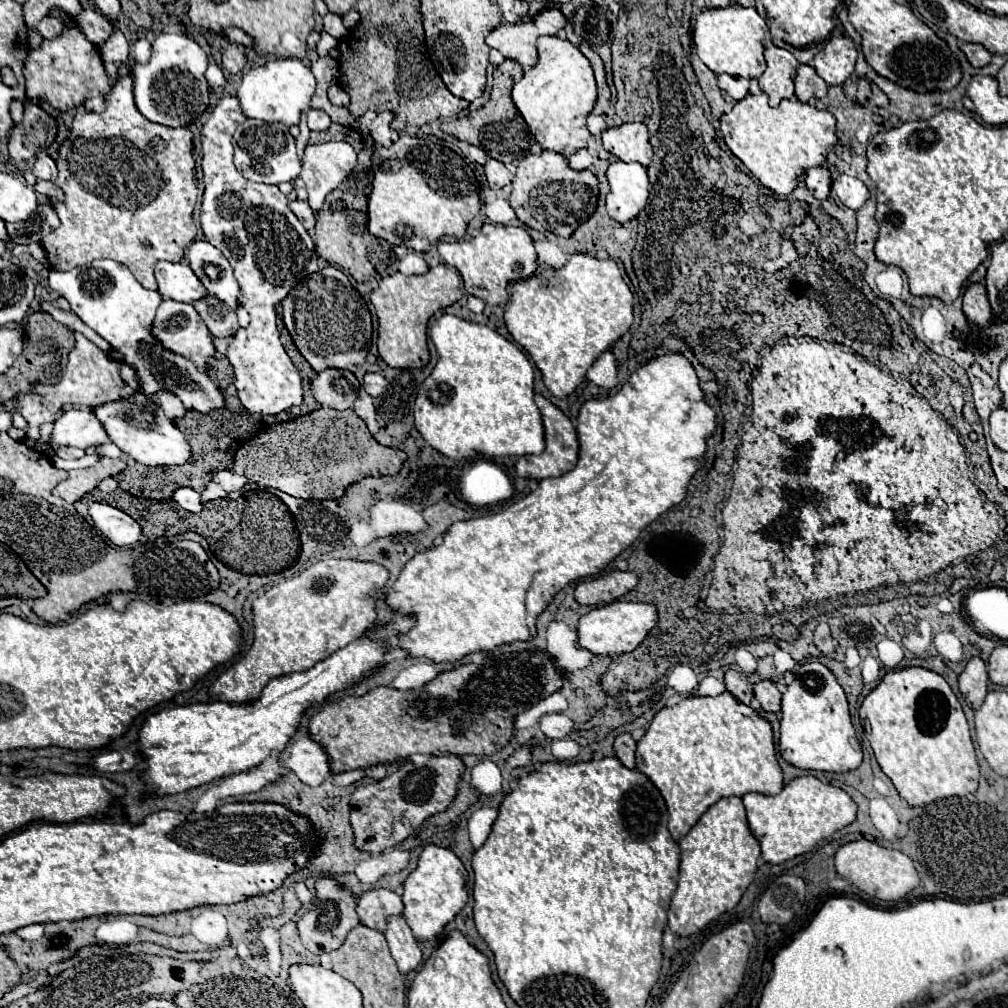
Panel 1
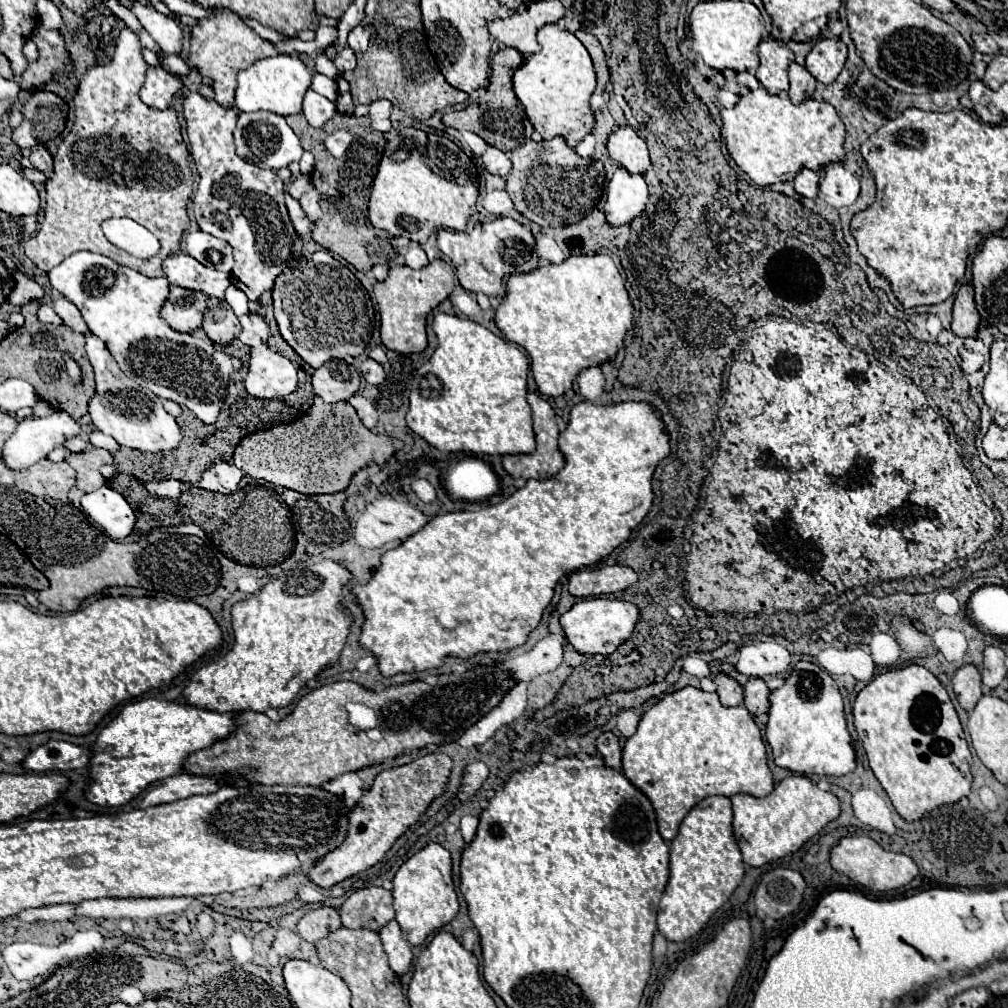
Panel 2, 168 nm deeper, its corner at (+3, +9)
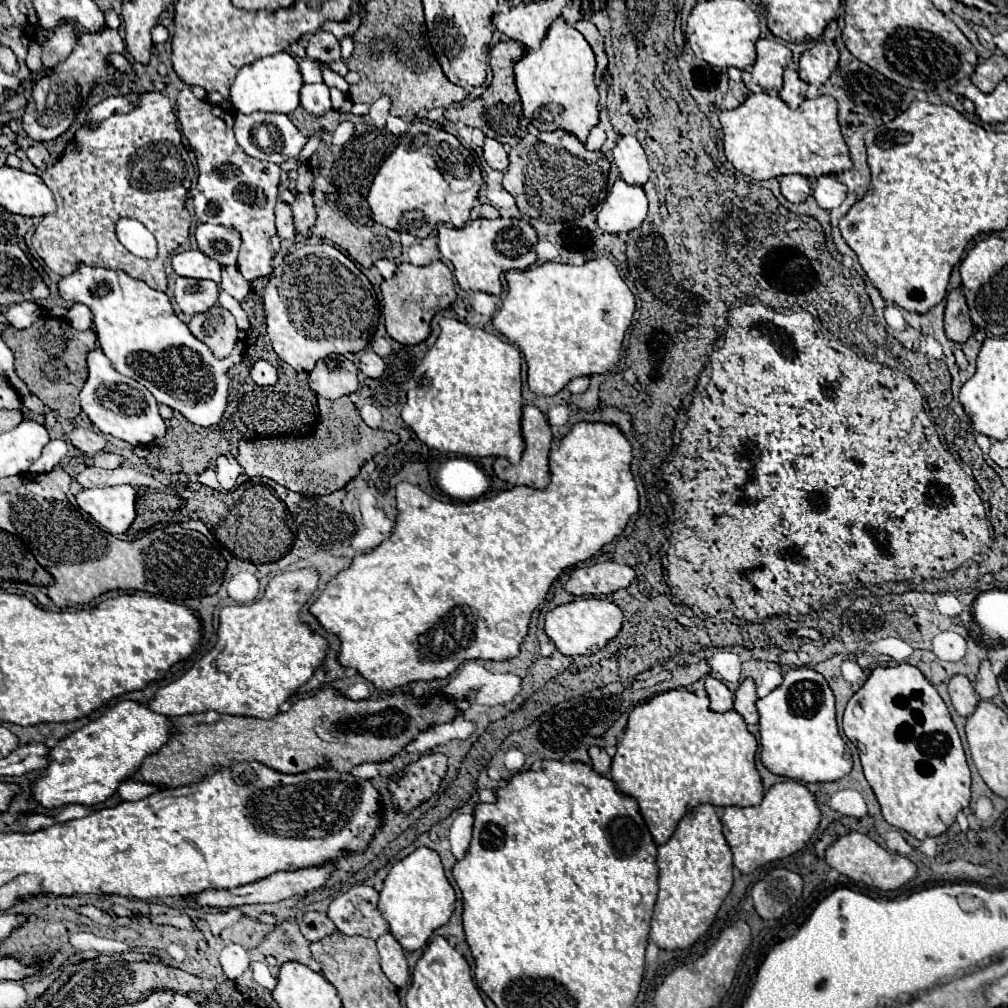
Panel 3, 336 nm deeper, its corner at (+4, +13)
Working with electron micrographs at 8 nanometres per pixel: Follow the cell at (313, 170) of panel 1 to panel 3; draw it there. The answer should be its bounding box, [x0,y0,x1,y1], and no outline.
[291,193,317,237]

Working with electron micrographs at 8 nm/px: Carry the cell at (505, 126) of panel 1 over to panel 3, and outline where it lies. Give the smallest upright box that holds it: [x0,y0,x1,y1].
[445,41,525,145]

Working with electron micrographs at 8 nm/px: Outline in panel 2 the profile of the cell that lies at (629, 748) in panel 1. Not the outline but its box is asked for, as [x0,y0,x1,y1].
[596,731,622,769]

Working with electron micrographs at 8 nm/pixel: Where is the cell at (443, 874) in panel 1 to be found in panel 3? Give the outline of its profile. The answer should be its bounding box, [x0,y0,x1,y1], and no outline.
[379,847,455,951]

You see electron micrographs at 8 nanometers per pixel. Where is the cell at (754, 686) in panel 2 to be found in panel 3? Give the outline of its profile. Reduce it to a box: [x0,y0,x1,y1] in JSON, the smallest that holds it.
[735,679,759,725]

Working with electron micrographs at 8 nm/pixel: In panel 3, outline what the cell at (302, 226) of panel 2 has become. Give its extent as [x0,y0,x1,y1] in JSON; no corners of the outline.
[275,201,297,241]

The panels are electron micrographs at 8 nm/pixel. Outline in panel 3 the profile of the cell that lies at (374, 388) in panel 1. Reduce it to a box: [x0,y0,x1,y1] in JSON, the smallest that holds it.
[359,351,385,377]

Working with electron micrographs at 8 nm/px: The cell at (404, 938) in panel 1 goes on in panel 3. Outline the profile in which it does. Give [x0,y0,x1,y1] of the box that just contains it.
[377,933,409,987]

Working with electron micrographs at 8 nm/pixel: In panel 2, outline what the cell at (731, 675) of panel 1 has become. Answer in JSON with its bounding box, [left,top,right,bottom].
[714,671,744,707]

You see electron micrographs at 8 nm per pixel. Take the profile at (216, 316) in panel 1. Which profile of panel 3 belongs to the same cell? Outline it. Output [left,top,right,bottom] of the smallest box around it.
[189,305,239,359]

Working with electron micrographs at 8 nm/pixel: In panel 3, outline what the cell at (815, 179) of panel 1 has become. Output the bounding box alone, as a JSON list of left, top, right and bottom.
[779,175,811,203]

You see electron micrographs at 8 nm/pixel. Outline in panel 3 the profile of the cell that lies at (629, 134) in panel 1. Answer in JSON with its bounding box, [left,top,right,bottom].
[613,135,651,187]

